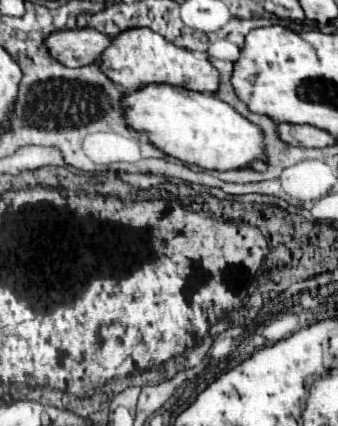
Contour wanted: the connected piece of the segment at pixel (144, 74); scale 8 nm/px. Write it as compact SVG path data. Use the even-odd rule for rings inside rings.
M149 28L127 30L117 38L111 38L111 46L101 54L99 64L123 94L131 94L149 84L171 84L209 94L215 94L219 90L219 70L205 56L185 48L177 48Z

